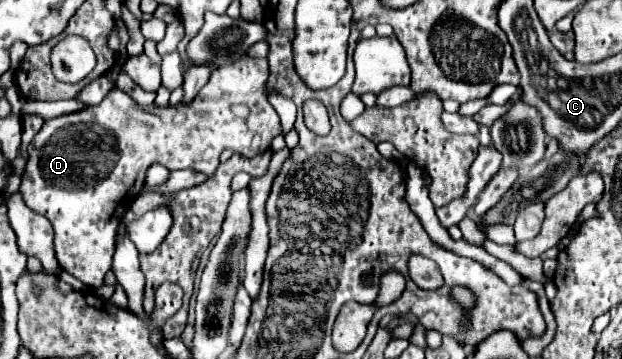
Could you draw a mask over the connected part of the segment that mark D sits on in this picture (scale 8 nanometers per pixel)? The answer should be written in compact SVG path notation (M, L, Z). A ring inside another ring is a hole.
M244 57L242 61L234 61L234 65L224 65L222 69L214 69L208 83L202 87L202 91L198 93L198 97L194 99L194 103L190 105L178 105L178 107L156 107L156 105L138 105L132 97L128 97L124 91L120 91L118 87L114 87L100 105L96 107L86 107L82 111L76 111L76 113L68 113L68 115L60 115L60 117L54 117L54 119L48 119L44 121L42 129L38 131L38 135L34 137L34 143L28 145L28 163L26 163L26 169L24 169L24 175L22 175L22 185L20 185L20 193L26 201L26 205L34 211L38 211L40 215L44 215L52 227L54 227L54 233L56 233L56 239L54 239L54 245L56 245L56 257L58 257L58 263L64 271L68 271L70 275L74 275L76 279L80 279L84 285L88 287L100 287L104 285L104 275L110 271L112 267L112 255L116 251L116 231L118 231L118 225L120 225L120 219L122 215L130 209L130 203L134 201L134 195L138 195L144 187L144 177L146 177L146 171L150 165L154 163L162 163L164 167L168 167L170 171L174 169L196 169L196 171L202 171L206 173L208 177L214 175L216 167L218 167L218 157L224 149L230 149L230 151L236 151L244 157L254 157L254 155L260 155L264 153L266 149L270 149L272 145L272 139L276 135L282 133L282 127L280 127L280 119L278 119L278 113L274 111L274 107L268 103L268 97L266 97L266 89L264 89L264 83L266 83L266 77L268 77L268 59L266 57L260 57L260 59L252 59L252 57Z

